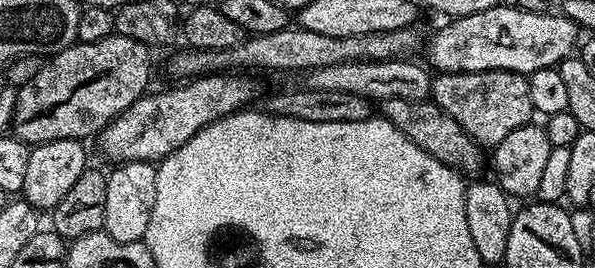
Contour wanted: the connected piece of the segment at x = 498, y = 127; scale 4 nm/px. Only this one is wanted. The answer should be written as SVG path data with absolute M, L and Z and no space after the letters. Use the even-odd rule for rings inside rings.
M445 71L433 78L430 99L443 111L450 113L450 117L462 125L464 132L484 149L495 148L502 137L524 127L534 115L528 80L512 71Z

